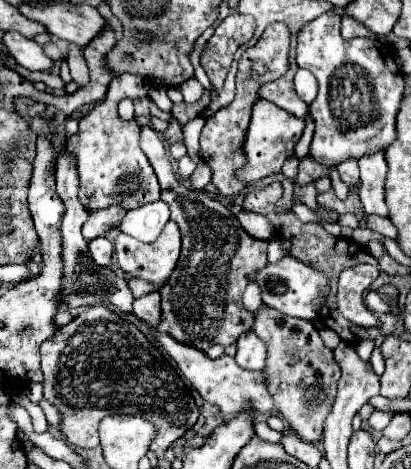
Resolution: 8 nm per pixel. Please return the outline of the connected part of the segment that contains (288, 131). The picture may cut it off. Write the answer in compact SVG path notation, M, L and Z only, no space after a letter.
M257 100L253 106L251 124L249 124L247 138L245 138L247 166L243 170L239 170L237 176L243 182L255 182L265 176L273 176L273 174L281 172L283 162L295 154L295 144L301 138L303 128L305 128L305 120L281 110L279 106L271 104L269 100Z

